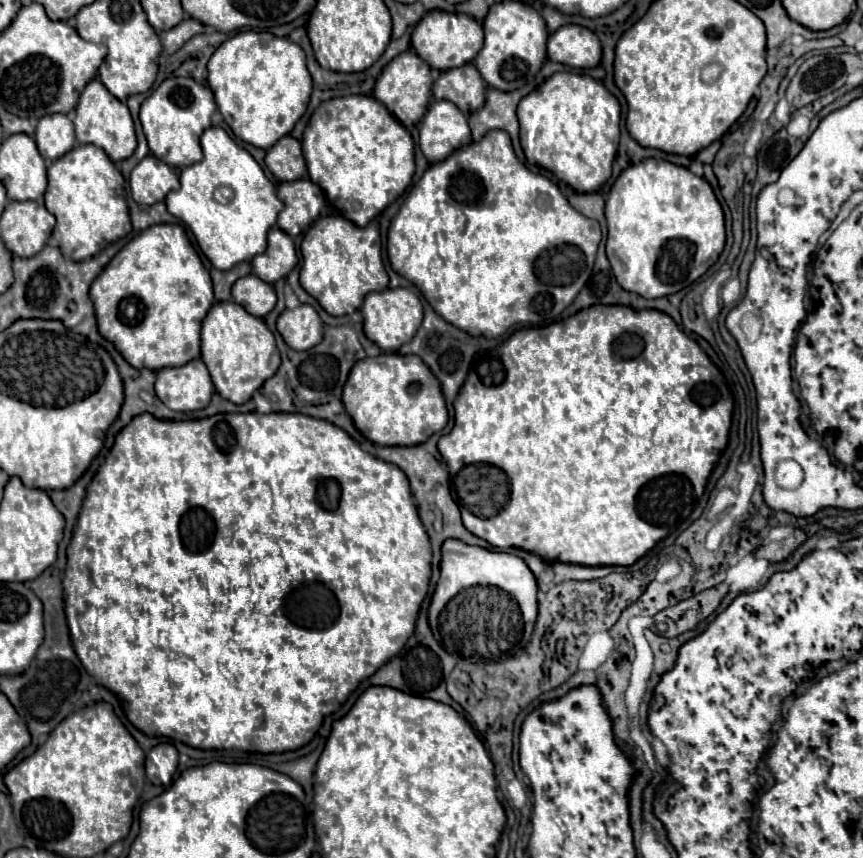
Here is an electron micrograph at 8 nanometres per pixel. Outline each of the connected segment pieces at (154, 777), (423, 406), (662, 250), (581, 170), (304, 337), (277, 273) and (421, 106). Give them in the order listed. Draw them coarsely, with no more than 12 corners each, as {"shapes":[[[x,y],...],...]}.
{"shapes":[[[171,743],[153,747],[145,761],[153,785],[169,785],[179,753]],[[415,355],[359,361],[343,403],[377,445],[447,425],[441,383]],[[627,167],[605,253],[625,291],[689,287],[719,259],[725,217],[703,177]],[[555,73],[517,109],[529,163],[579,193],[609,177],[619,101]],[[311,305],[285,309],[277,331],[295,351],[323,339]],[[273,227],[253,273],[275,283],[297,265],[293,239]],[[397,55],[373,87],[409,129],[431,99],[431,67]]]}

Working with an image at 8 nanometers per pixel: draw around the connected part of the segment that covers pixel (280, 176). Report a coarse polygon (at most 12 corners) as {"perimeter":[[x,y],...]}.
{"perimeter":[[279,139],[265,157],[277,181],[307,173],[301,143]]}

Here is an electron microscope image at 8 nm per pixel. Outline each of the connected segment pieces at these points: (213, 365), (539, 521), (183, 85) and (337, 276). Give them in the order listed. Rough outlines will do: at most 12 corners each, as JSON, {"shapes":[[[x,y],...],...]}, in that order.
{"shapes":[[[233,301],[201,326],[217,393],[245,403],[281,357],[265,321]],[[589,307],[479,353],[437,447],[463,525],[629,567],[733,397],[677,323]],[[191,77],[165,79],[141,105],[149,149],[171,167],[203,159],[217,105]],[[339,215],[305,233],[299,281],[347,315],[389,275],[377,223]]]}

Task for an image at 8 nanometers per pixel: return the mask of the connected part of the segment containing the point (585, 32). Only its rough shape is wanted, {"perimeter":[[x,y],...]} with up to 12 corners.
{"perimeter":[[581,25],[549,35],[547,55],[575,69],[597,67],[601,45]]}

